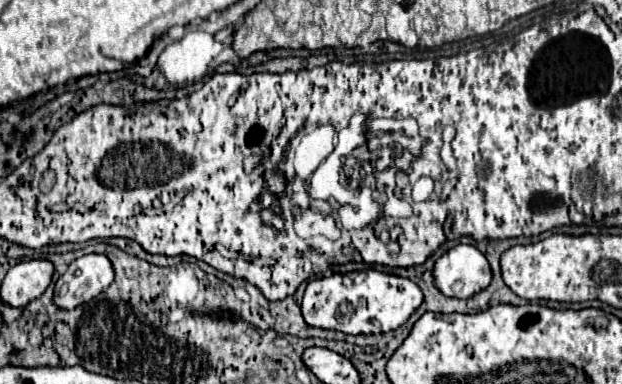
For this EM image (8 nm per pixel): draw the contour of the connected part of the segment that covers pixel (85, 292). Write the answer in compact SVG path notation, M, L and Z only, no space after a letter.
M83 255L75 259L55 283L55 305L61 309L75 309L107 289L113 277L113 265L107 255Z

